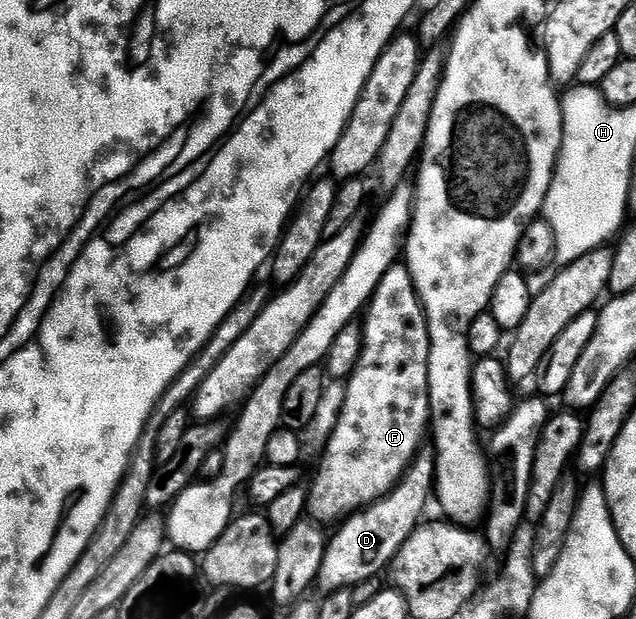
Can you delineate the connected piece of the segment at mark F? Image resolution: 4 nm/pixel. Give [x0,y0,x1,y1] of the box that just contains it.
[309,262,431,521]

